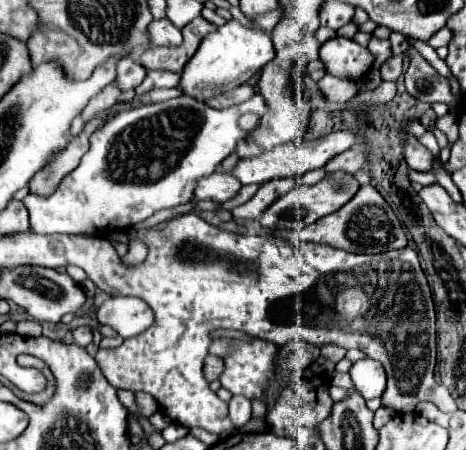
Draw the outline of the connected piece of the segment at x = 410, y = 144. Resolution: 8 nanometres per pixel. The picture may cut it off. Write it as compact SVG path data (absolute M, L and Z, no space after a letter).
M412 134L404 136L404 160L408 160L412 170L432 170L432 154Z

